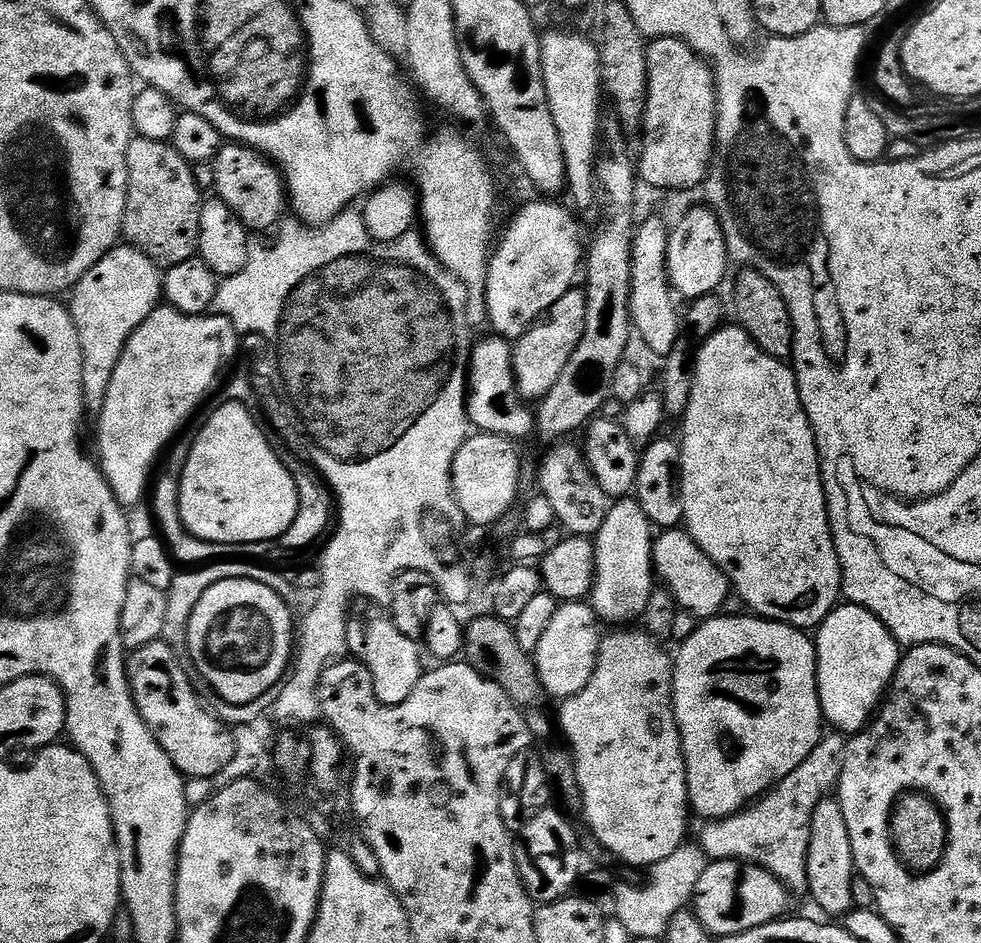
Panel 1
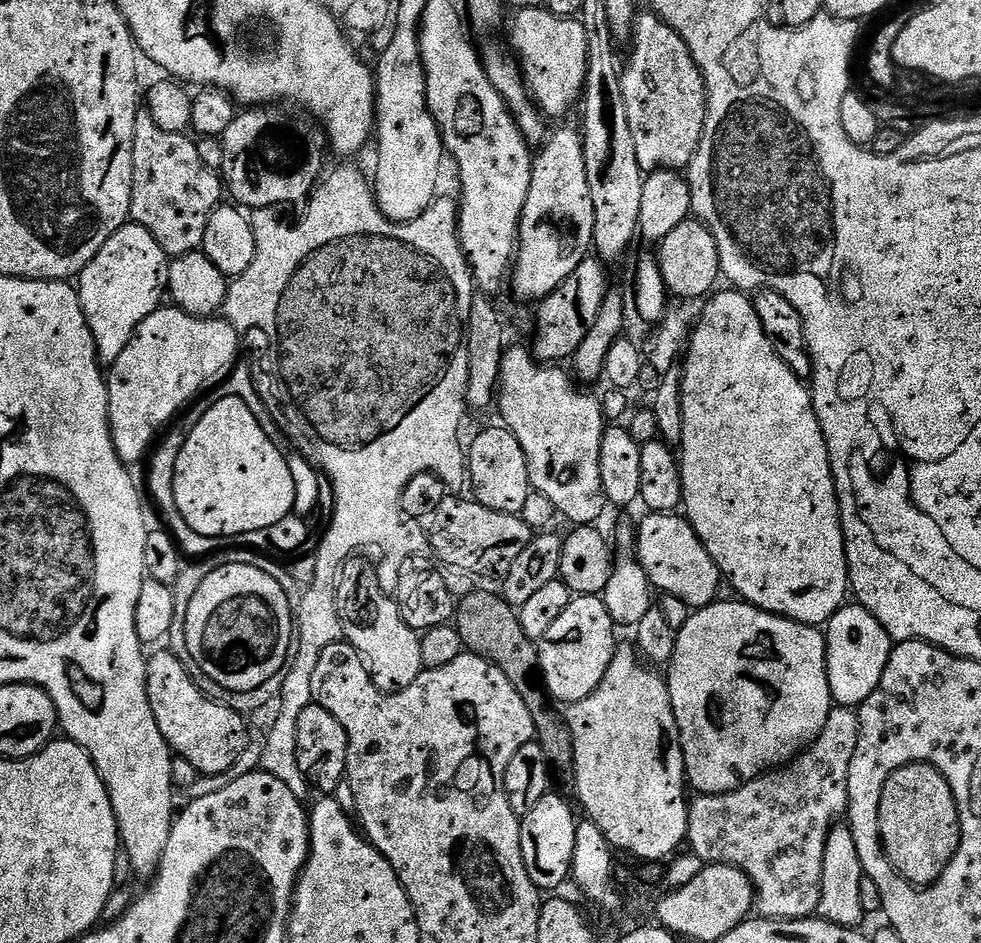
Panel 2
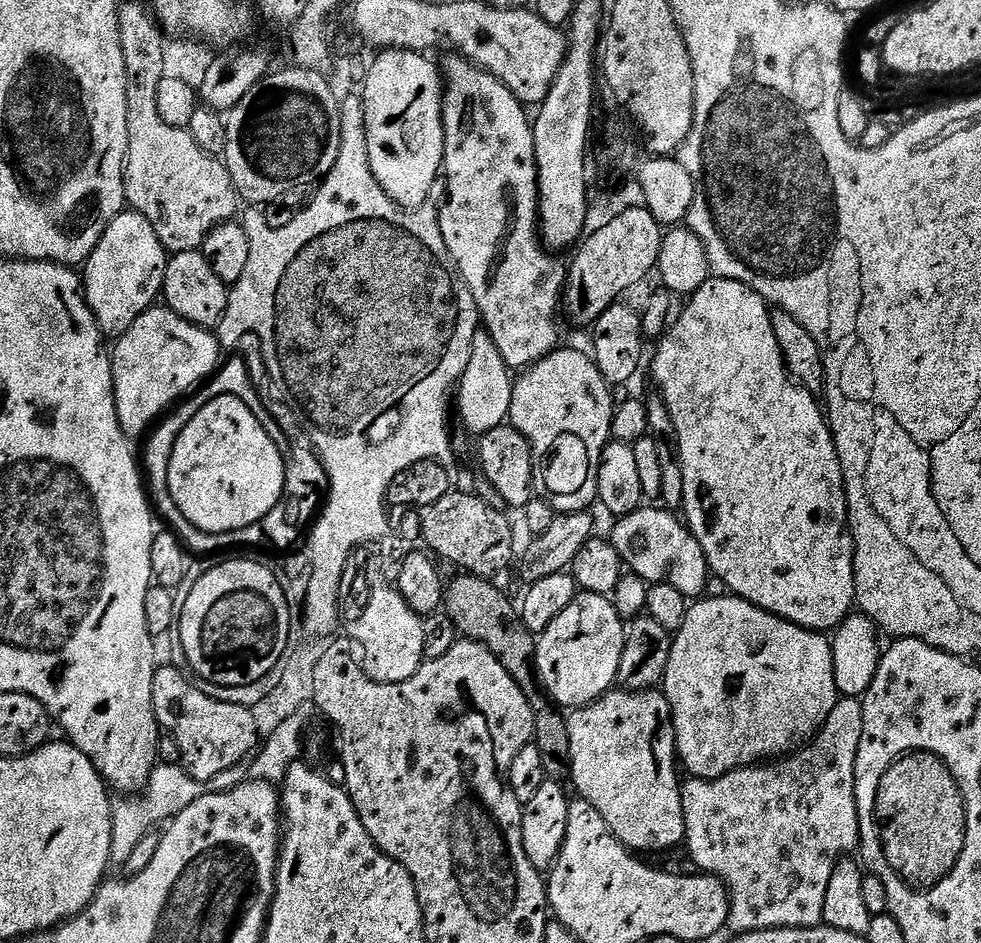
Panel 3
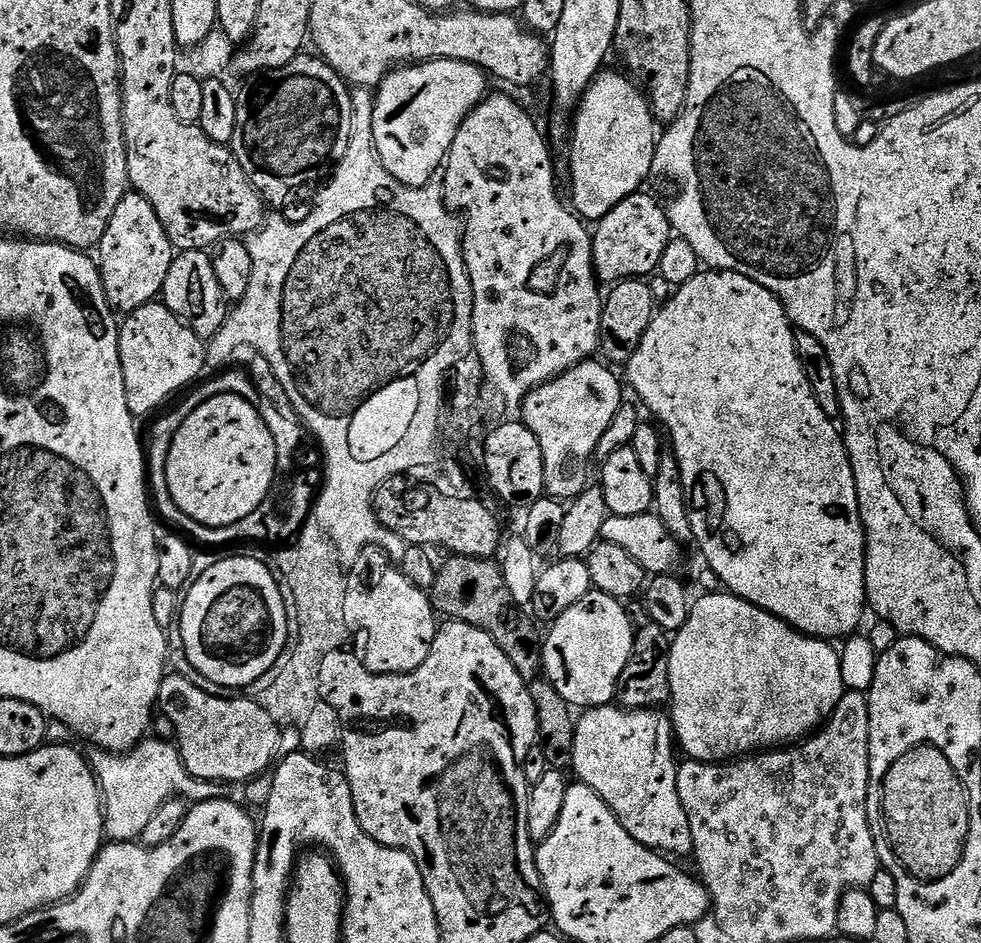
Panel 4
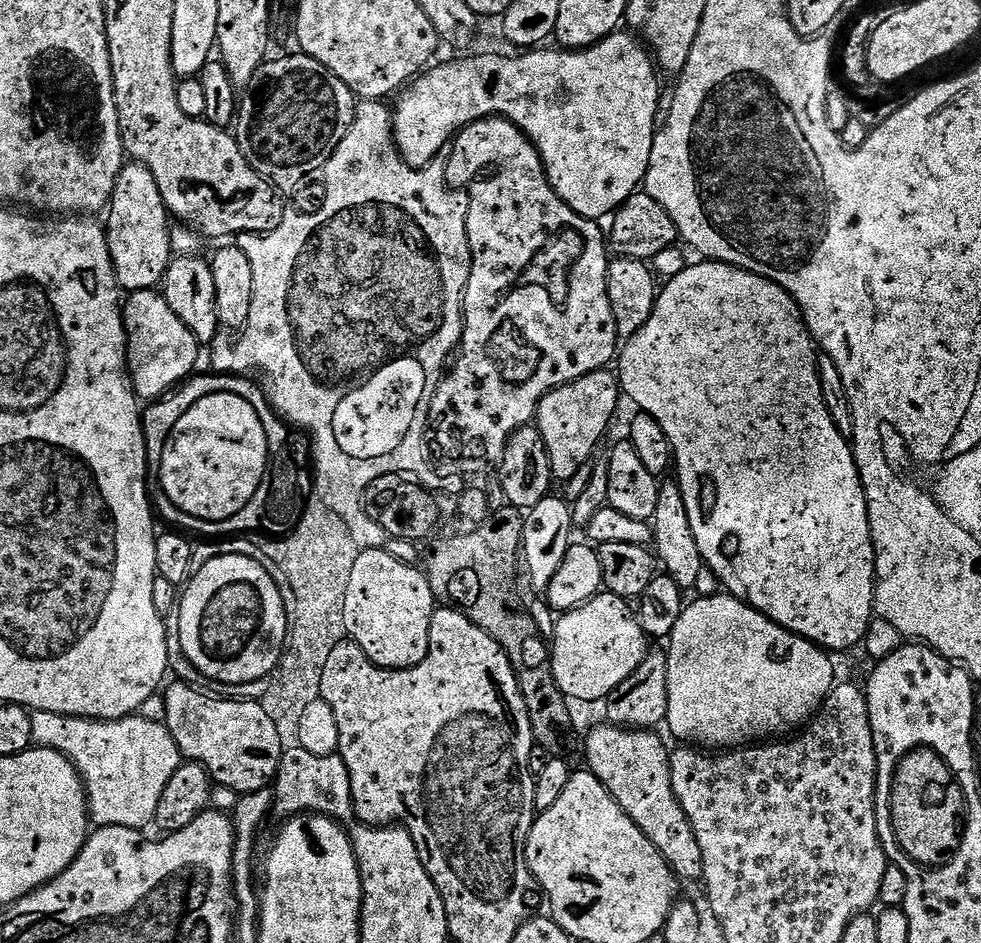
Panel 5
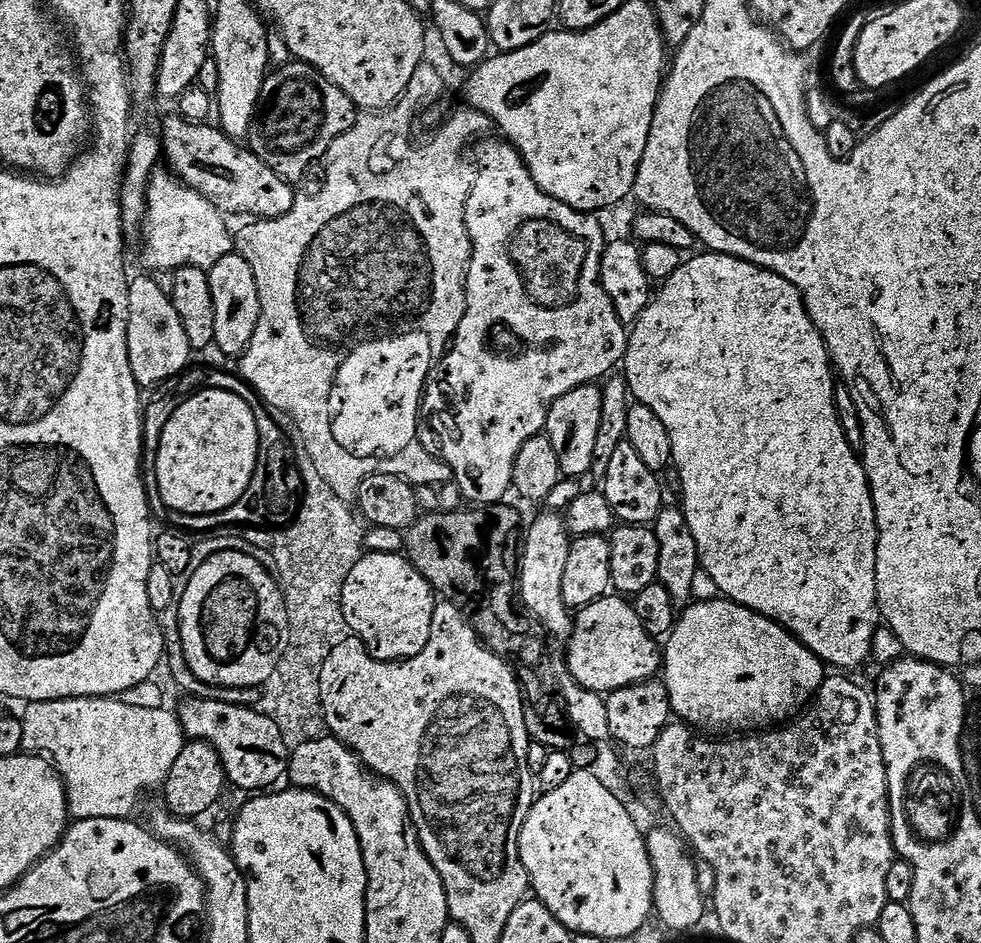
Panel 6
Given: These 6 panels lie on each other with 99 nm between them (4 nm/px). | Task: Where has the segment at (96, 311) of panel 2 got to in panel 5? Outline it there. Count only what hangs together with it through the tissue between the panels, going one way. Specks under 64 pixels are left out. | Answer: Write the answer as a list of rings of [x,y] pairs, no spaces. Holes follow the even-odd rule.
[[[125,163],[118,174],[106,217],[108,249],[116,271],[116,283],[125,293],[147,292],[161,283],[174,259],[170,213],[162,202],[158,182],[144,164]]]

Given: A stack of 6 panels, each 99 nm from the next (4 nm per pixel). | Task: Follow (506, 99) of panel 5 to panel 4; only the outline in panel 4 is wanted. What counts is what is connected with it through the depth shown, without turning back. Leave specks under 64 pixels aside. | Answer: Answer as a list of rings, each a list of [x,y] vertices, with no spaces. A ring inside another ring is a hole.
[[[428,60],[425,64],[409,64],[392,69],[375,89],[372,105],[374,146],[382,166],[386,166],[388,173],[398,178],[398,182],[411,188],[423,188],[425,184],[433,183],[435,176],[432,175],[435,172],[437,175],[448,159],[454,134],[458,134],[464,119],[489,95],[488,83],[490,80],[484,69],[461,60]],[[601,71],[581,98],[580,107],[574,113],[576,121],[572,124],[572,145],[568,148],[568,176],[572,179],[570,204],[576,215],[588,222],[600,221],[610,214],[610,210],[614,210],[614,206],[618,206],[618,202],[645,187],[644,179],[653,175],[652,163],[658,139],[658,121],[652,114],[652,105],[648,102],[645,89],[623,71],[608,71]]]

